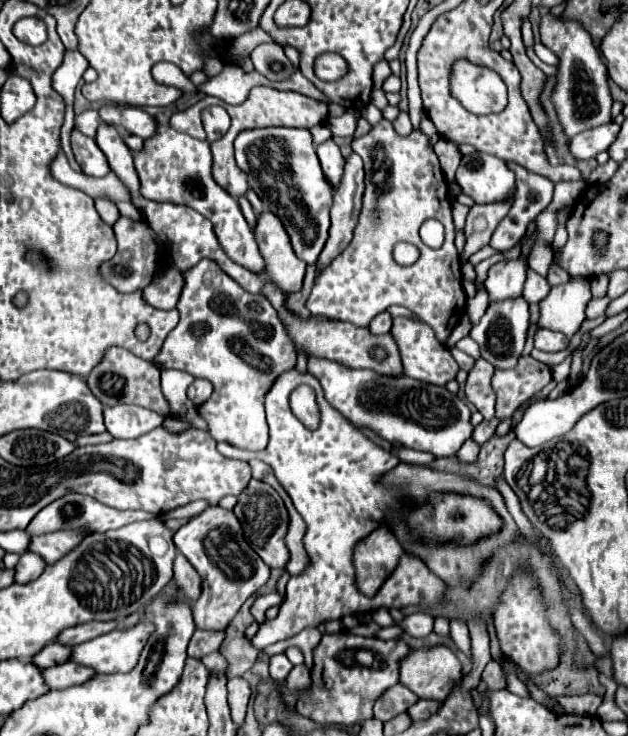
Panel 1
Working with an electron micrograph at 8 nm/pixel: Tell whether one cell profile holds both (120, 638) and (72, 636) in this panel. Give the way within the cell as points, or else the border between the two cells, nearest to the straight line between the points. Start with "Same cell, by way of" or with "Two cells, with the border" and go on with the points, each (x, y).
Two cells, with the border (72, 648), (91, 639), (96, 639), (105, 633), (109, 633), (109, 631), (114, 631), (120, 626)

